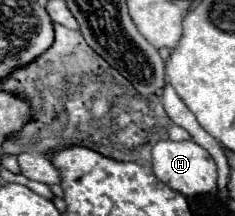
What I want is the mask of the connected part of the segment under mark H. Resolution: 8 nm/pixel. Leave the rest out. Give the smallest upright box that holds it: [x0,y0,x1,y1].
[152,140,216,196]

